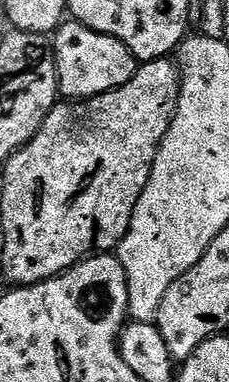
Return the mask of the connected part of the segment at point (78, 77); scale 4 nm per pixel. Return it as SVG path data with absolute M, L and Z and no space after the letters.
M76 22L62 23L51 36L53 61L57 67L57 90L66 101L90 100L123 86L137 72L139 61L119 42Z

